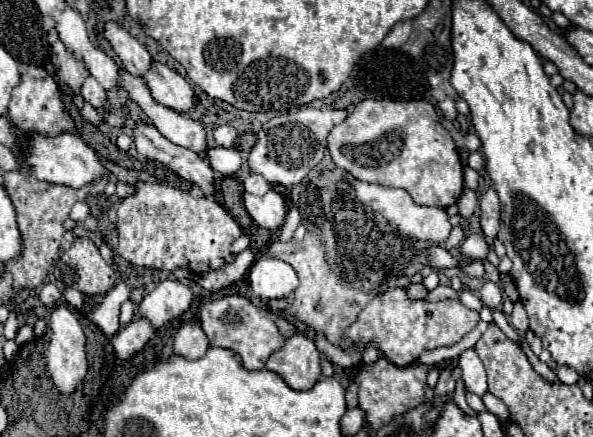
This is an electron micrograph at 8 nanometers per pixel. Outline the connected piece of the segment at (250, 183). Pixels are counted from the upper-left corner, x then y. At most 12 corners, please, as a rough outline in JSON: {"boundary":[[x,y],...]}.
{"boundary":[[251,173],[243,187],[247,193],[265,195],[269,183]]}

